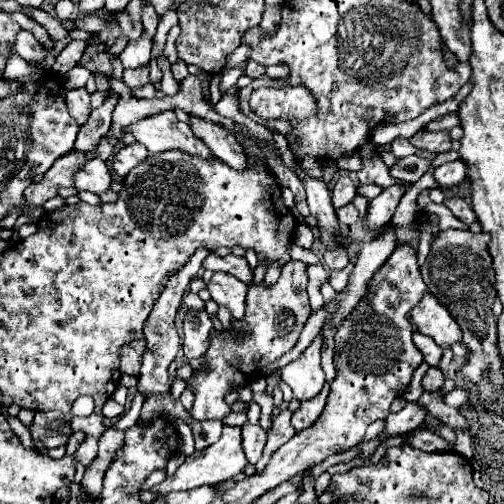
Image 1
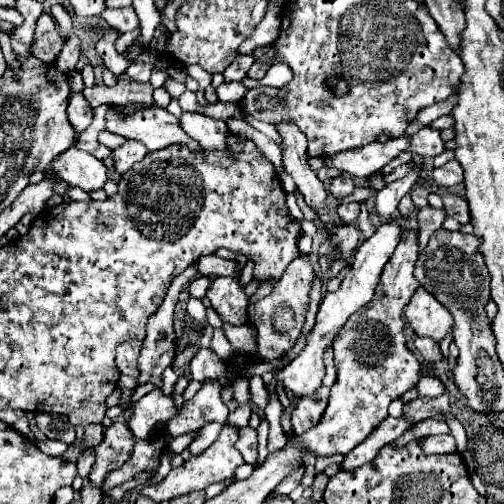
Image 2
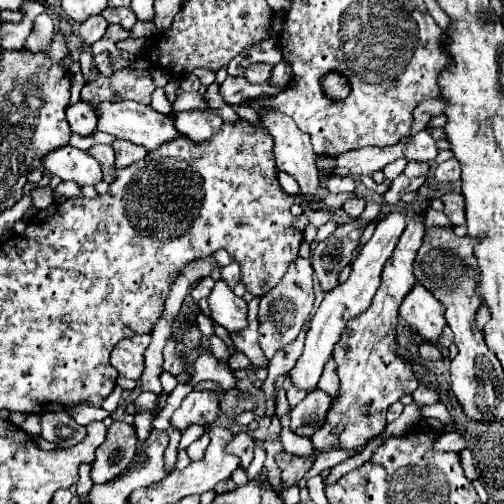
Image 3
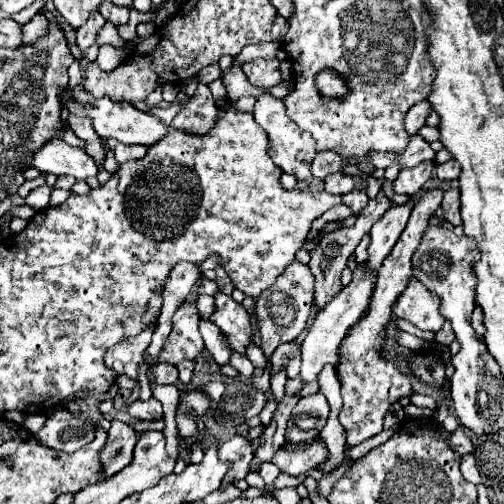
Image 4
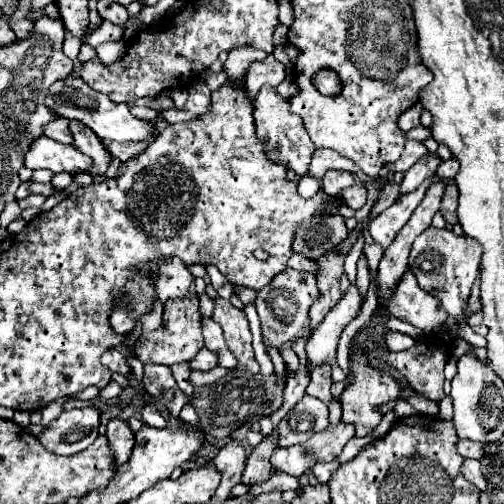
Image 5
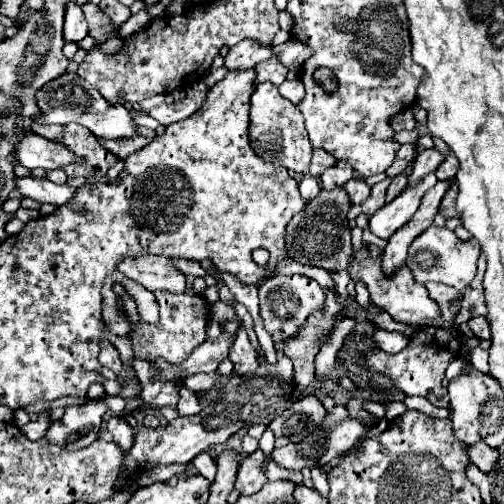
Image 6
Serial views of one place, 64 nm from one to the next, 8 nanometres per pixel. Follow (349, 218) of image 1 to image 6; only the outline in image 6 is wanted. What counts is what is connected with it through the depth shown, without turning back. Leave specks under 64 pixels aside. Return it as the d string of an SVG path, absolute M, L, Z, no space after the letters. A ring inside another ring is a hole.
M352 178L352 180L344 186L344 190L348 192L350 204L362 204L362 202L370 196L370 186L368 186L362 178L360 178L360 180Z

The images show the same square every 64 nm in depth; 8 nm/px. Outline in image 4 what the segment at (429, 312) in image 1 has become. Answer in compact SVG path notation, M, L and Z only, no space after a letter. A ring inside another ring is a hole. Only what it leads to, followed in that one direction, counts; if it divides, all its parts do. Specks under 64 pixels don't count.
M416 278L410 280L400 300L394 304L394 316L404 318L430 334L436 334L446 322L444 316L440 314L438 296L424 288L424 284L420 284Z

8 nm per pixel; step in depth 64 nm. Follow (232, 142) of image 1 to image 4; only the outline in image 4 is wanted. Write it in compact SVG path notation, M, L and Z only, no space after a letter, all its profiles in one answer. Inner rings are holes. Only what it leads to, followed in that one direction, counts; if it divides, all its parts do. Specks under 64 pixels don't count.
M198 84L198 90L194 92L188 106L182 108L172 120L172 128L186 132L190 136L204 136L214 128L216 118L218 118L218 110L210 88Z

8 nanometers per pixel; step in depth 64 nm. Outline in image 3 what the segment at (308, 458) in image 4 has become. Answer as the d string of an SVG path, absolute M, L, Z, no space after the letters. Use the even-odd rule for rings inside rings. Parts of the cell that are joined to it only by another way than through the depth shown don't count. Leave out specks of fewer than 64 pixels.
M282 452L280 456L276 456L276 462L278 464L286 464L286 472L284 472L284 478L280 482L282 488L290 488L294 484L298 484L298 480L304 478L304 474L310 470L310 466L314 464L314 458L308 460L308 458L298 458L294 454L286 454Z

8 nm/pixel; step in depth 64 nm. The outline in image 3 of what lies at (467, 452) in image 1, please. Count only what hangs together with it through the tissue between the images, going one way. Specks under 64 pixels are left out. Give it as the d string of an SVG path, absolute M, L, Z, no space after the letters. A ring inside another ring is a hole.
M442 402L422 407L421 414L422 419L437 418L441 420L443 424L454 427L455 430L457 429L457 425Z

